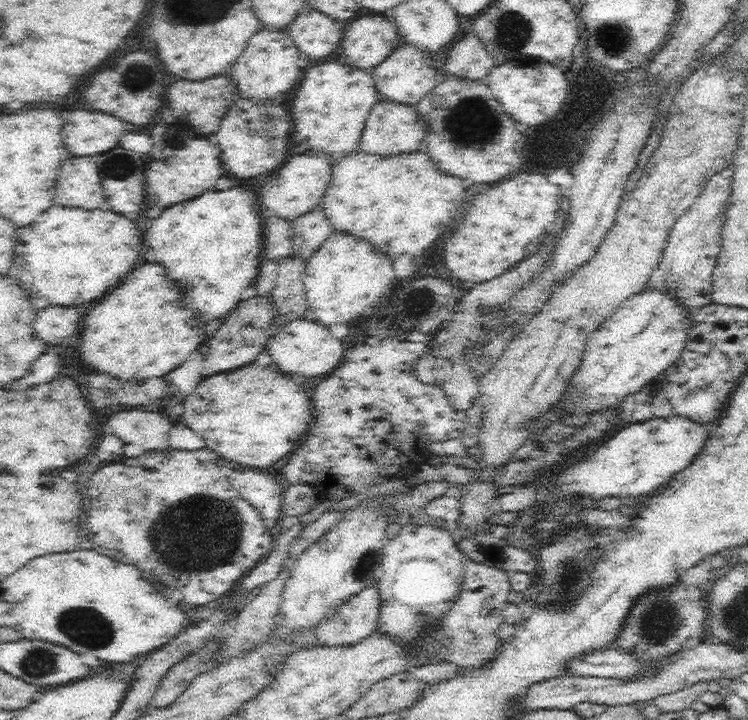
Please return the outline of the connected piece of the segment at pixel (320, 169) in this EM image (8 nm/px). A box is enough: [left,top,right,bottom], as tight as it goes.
[260,150,334,220]

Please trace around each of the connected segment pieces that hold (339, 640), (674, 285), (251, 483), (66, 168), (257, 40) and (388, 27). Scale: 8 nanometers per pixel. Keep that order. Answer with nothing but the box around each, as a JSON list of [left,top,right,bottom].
[[312,586,378,648],[645,170,732,311],[229,470,283,530],[56,156,108,208],[234,26,302,98],[339,12,403,68]]

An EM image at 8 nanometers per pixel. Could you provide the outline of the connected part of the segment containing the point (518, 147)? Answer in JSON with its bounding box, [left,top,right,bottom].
[416,72,524,182]

